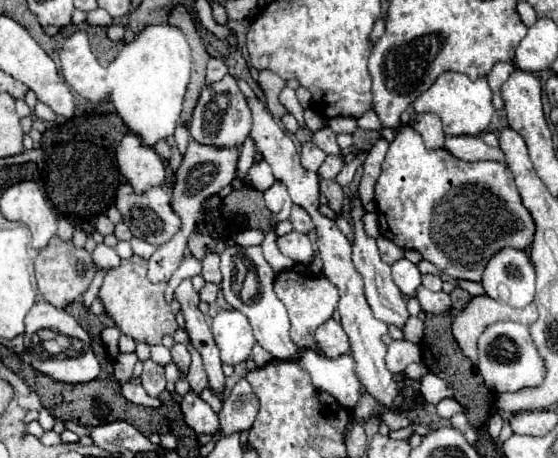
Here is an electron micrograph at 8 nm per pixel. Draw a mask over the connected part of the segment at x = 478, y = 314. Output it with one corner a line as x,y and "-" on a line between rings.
473,296
469,304
455,314
453,318
453,336
463,350
463,354
471,360
477,362
477,338
479,334
493,322
499,320
515,320
519,324
533,324
537,320
537,306
529,304
521,310
501,304
489,296

